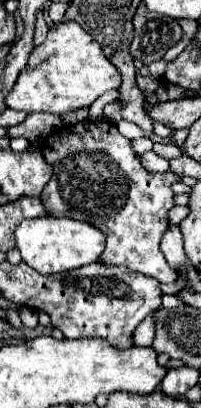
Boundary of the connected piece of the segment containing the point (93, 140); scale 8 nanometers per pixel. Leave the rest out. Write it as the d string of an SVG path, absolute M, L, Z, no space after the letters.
M85 119L51 133L43 155L53 165L53 177L41 193L41 203L49 215L79 219L101 229L107 237L107 247L101 253L105 265L123 265L161 283L177 279L159 249L159 241L169 227L167 213L175 205L171 185L179 181L179 175L147 171L131 149L131 141L107 119Z

